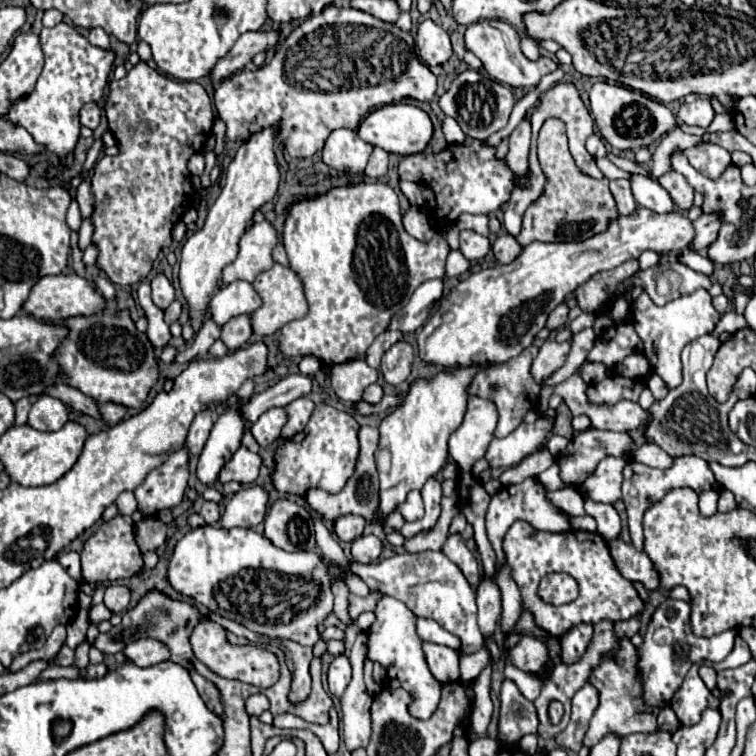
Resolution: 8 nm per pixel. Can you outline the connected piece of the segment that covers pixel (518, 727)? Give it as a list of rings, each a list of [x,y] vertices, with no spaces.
[[[504,679],[500,687],[500,715],[498,715],[498,741],[510,747],[526,733],[536,733],[538,717],[534,705],[518,691],[514,681]]]

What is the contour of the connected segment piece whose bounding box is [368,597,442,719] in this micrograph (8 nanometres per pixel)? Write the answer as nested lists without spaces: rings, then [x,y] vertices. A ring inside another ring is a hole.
[[[382,597],[374,613],[376,621],[368,629],[368,659],[378,661],[382,667],[386,667],[392,687],[402,687],[412,695],[412,715],[418,719],[428,719],[438,707],[442,685],[434,679],[426,665],[422,639],[416,633],[416,615],[394,597]]]

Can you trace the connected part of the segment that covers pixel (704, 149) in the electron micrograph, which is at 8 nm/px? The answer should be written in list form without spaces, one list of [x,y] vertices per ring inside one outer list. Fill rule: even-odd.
[[[700,141],[698,145],[684,149],[684,153],[690,165],[708,179],[718,179],[726,171],[726,167],[732,163],[730,153],[724,147],[714,145],[714,143]]]

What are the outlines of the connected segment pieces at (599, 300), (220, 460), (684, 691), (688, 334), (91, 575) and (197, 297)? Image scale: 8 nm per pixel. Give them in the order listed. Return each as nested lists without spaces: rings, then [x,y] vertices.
[[[626,261],[626,263],[618,265],[616,269],[596,273],[594,277],[590,277],[584,285],[580,285],[576,289],[578,307],[588,313],[596,313],[596,311],[604,309],[608,305],[610,297],[614,297],[618,285],[626,277],[632,277],[634,273],[638,273],[638,261]]]
[[[236,403],[230,411],[220,415],[220,419],[214,423],[212,433],[200,453],[196,477],[204,485],[212,485],[218,479],[222,465],[240,447],[242,435],[244,435],[244,417]]]
[[[694,663],[690,667],[678,693],[674,693],[674,697],[670,699],[670,707],[674,709],[674,713],[682,725],[692,725],[696,721],[700,721],[700,713],[706,707],[718,709],[718,705],[720,705],[720,699],[714,699],[714,695],[708,691],[704,681],[700,679],[700,675],[698,675],[700,665],[702,663]]]
[[[698,289],[692,295],[684,295],[680,299],[674,299],[666,303],[664,307],[655,305],[649,296],[643,292],[632,309],[632,325],[636,327],[636,333],[640,335],[644,343],[644,357],[652,365],[652,369],[664,379],[668,389],[674,389],[682,383],[682,363],[680,363],[680,351],[686,343],[710,333],[714,325],[718,323],[720,313],[712,305],[712,297],[706,289]]]
[[[116,515],[112,521],[102,523],[100,529],[86,541],[80,557],[82,557],[82,581],[86,583],[110,583],[136,575],[142,567],[142,553],[134,541],[132,519]]]
[[[266,127],[254,133],[238,147],[236,157],[230,161],[226,171],[226,185],[222,187],[216,203],[210,207],[204,227],[192,233],[182,247],[178,279],[188,303],[188,321],[194,331],[202,327],[202,319],[208,309],[210,297],[220,287],[222,269],[236,259],[238,241],[246,231],[246,225],[252,221],[254,211],[260,209],[264,203],[272,201],[276,195],[280,171],[276,165],[274,141],[276,141],[276,131],[272,127]]]

